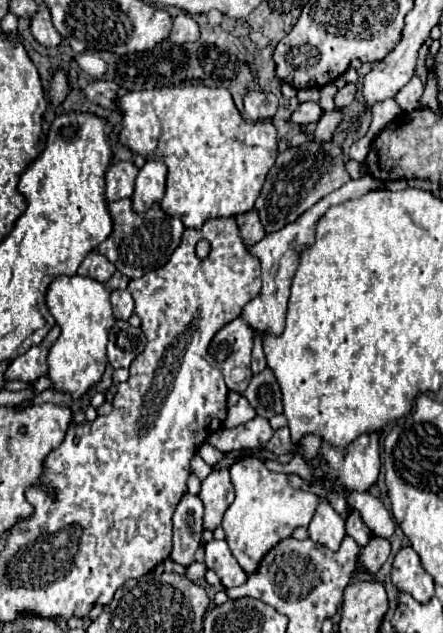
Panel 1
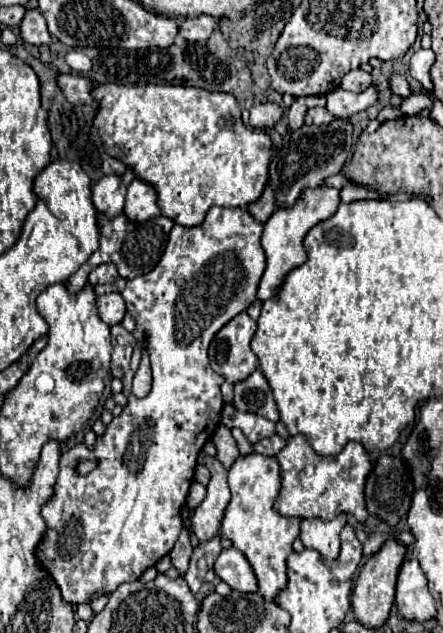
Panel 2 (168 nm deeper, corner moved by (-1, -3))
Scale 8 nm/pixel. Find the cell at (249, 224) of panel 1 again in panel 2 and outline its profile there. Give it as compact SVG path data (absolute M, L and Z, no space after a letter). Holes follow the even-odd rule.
M265 188L261 198L255 204L249 204L247 210L259 224L265 224L269 220L269 216L273 214L273 210L275 210L275 198L273 198L271 188Z

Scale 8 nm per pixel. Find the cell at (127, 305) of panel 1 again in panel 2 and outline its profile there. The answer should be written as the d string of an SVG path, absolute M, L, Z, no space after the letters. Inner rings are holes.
M111 292L111 294L103 294L97 298L97 306L99 306L99 314L101 318L113 326L113 324L119 324L127 312L127 306L125 306L125 300L119 292Z

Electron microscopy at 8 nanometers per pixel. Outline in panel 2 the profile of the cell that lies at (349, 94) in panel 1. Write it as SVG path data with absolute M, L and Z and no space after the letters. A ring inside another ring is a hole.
M351 70L351 72L347 72L347 76L343 76L341 88L349 90L349 92L363 92L369 88L369 84L371 84L371 76L367 72Z

